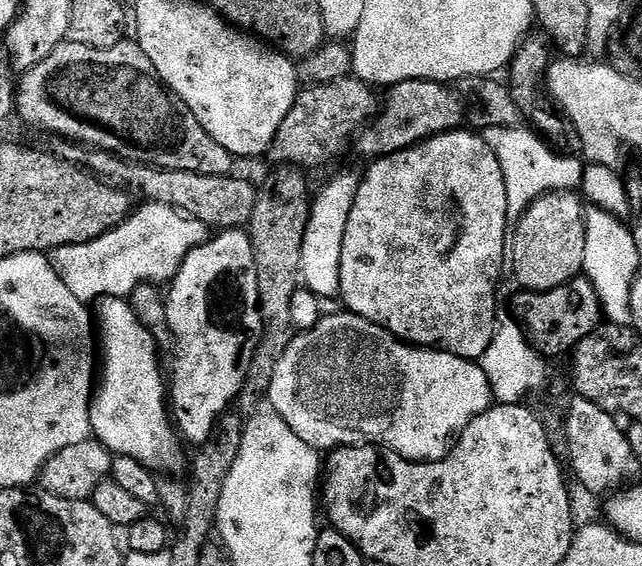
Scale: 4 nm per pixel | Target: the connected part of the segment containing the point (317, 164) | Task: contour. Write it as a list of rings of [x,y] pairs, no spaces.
[[[345,78],[335,83],[314,85],[297,91],[296,104],[290,110],[290,114],[286,114],[271,148],[266,153],[267,159],[272,159],[273,165],[276,166],[309,170],[308,168],[320,168],[323,164],[330,163],[335,156],[342,155],[347,148],[349,151],[350,145],[361,129],[377,115],[378,100],[376,104],[376,96],[372,93],[372,88],[373,85],[369,81]]]

